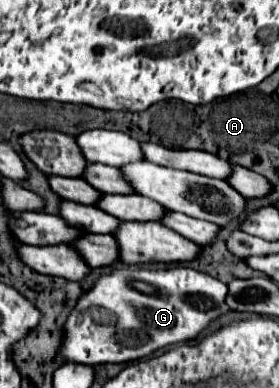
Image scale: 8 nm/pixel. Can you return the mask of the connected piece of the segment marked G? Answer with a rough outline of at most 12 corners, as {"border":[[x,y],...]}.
{"border":[[186,266],[112,270],[78,298],[58,352],[132,362],[230,310]]}

